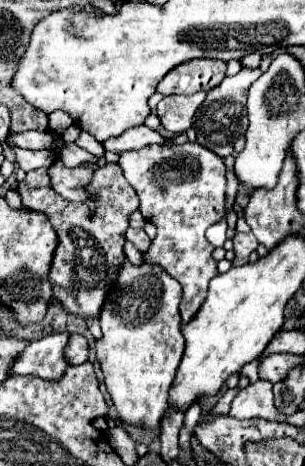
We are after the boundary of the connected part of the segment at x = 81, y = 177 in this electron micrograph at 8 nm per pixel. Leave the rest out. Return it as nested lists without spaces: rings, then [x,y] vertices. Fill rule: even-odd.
[[[57,158],[55,164],[49,166],[51,188],[71,202],[87,202],[91,194],[85,190],[93,178],[93,168],[81,164],[81,168],[65,168]]]

